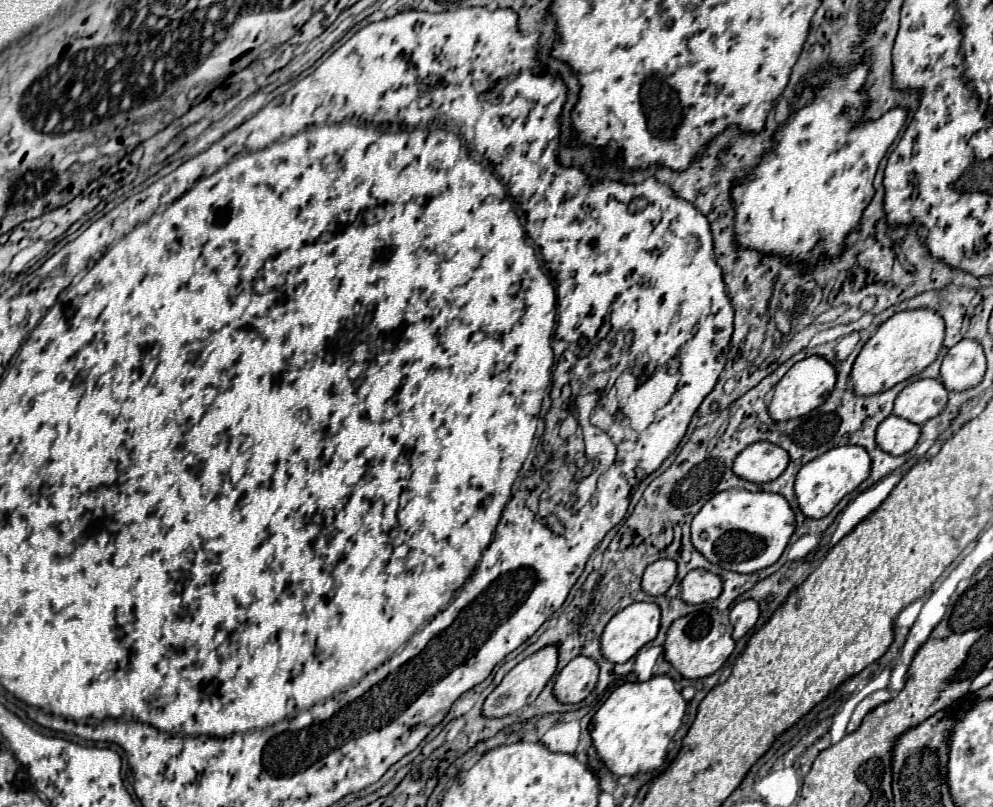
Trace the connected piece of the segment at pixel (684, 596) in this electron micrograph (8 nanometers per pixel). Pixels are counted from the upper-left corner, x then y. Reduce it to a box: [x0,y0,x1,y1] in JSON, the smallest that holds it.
[681,570,723,604]

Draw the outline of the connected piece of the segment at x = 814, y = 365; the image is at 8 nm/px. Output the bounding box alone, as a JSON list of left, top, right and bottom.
[769,356,837,422]

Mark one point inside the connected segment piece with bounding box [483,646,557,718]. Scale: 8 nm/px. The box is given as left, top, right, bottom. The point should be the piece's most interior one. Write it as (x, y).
(522, 685)

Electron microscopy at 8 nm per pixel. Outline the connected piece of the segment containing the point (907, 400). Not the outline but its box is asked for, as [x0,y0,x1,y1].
[893,378,947,424]

